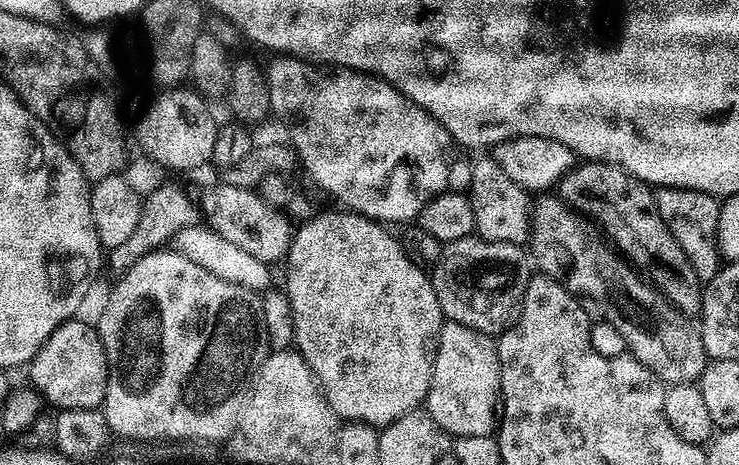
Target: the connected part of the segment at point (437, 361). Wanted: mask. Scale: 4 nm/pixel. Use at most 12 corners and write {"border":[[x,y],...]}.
{"border":[[445,322],[426,410],[449,437],[493,435],[496,340]]}

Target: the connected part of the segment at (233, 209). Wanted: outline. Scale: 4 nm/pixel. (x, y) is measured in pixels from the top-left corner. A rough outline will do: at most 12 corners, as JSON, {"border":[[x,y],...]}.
{"border":[[217,182],[203,223],[265,262],[283,261],[293,225],[253,189]]}

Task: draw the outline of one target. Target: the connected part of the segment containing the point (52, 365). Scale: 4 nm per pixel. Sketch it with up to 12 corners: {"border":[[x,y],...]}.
{"border":[[73,318],[27,365],[53,409],[100,408],[108,363],[95,327]]}

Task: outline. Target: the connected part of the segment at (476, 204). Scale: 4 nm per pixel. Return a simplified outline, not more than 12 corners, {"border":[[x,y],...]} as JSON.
{"border":[[496,159],[473,166],[466,195],[480,239],[529,243],[529,193]]}

